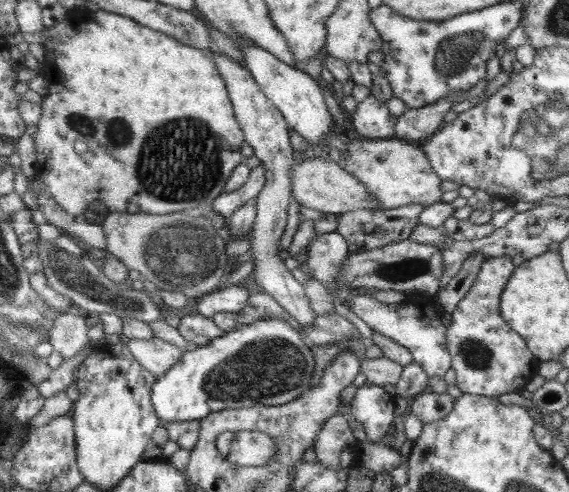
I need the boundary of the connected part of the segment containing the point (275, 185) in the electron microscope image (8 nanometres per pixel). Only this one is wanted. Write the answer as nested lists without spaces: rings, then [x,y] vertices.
[[[210,51],[209,55],[217,63],[222,76],[228,84],[231,98],[235,104],[238,120],[242,123],[248,143],[254,145],[255,156],[268,167],[268,182],[264,190],[256,198],[258,200],[258,218],[253,230],[250,232],[252,244],[251,251],[255,256],[253,275],[255,282],[264,288],[263,292],[271,294],[286,307],[286,311],[298,320],[302,327],[310,327],[314,321],[314,312],[306,298],[305,290],[300,282],[294,279],[286,267],[286,259],[282,259],[282,236],[286,232],[286,217],[288,216],[288,203],[292,198],[292,180],[290,180],[290,167],[295,164],[293,149],[290,146],[289,126],[286,115],[264,94],[260,84],[250,69],[236,62],[234,58],[226,56],[219,51]]]

